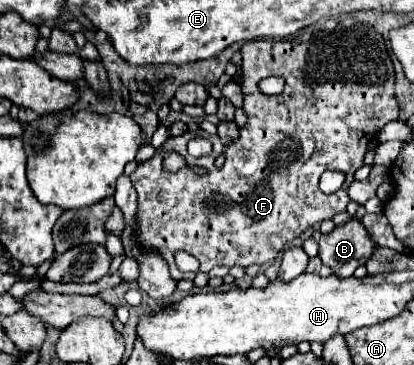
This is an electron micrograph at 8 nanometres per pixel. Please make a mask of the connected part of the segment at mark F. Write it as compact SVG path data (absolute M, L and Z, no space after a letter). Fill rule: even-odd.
M346 22L344 28L338 26L338 28L334 28L334 30L316 32L308 42L302 42L302 44L294 44L294 42L290 42L290 40L278 40L278 42L274 42L274 40L252 40L252 42L244 42L244 46L240 48L240 52L242 52L242 94L244 94L244 112L246 112L246 116L248 116L248 124L240 128L240 138L234 140L232 144L224 146L224 144L220 142L220 138L216 138L216 136L206 136L206 138L212 142L212 152L210 152L208 156L194 158L194 156L188 154L186 144L188 144L192 138L196 138L196 136L202 136L202 138L204 138L204 130L186 132L184 136L172 136L172 138L168 138L168 140L156 150L156 154L154 154L150 160L138 164L138 168L130 174L130 180L132 180L132 184L134 184L136 192L138 192L138 214L136 214L138 244L156 250L156 252L166 260L166 264L168 264L170 274L172 274L174 280L194 280L194 276L196 276L194 272L180 272L180 270L178 270L178 266L176 266L176 262L174 262L174 254L176 254L178 250L192 254L192 256L200 262L200 272L210 272L214 266L228 266L228 268L232 268L232 266L238 264L238 266L244 266L244 268L246 268L246 266L250 266L250 264L266 264L266 262L272 262L272 260L278 256L278 252L282 252L282 250L284 250L294 238L298 238L302 232L306 232L308 228L312 228L314 224L318 224L318 222L322 222L322 220L330 220L332 216L344 212L346 206L348 206L348 202L350 202L350 198L348 198L348 186L354 182L354 172L364 164L364 154L366 154L368 142L372 142L372 140L376 138L376 134L378 134L378 130L380 130L382 126L386 126L388 122L392 122L392 120L398 118L398 102L396 102L396 96L394 96L394 68L392 68L390 56L388 56L388 52L386 52L382 34L380 34L378 30L374 30L372 26L368 26L368 24L362 24L362 22ZM268 76L282 76L282 78L286 80L286 88L284 88L284 92L282 92L280 96L264 96L264 94L258 90L258 82L260 82L262 78L268 78ZM172 150L178 152L178 154L182 154L184 160L186 160L186 168L182 168L182 170L176 172L176 174L170 174L170 172L166 172L166 170L162 168L162 156L164 156L166 152L172 152ZM218 156L224 156L224 158L226 158L226 162L224 162L222 168L216 168L216 166L214 166L214 160L216 160ZM194 168L202 168L202 170L206 170L206 174L196 174ZM326 168L328 168L328 170L342 170L342 172L346 174L344 186L342 186L338 192L334 192L334 194L322 194L320 188L318 188L318 180L320 180L320 176L322 176L322 172L324 172Z

